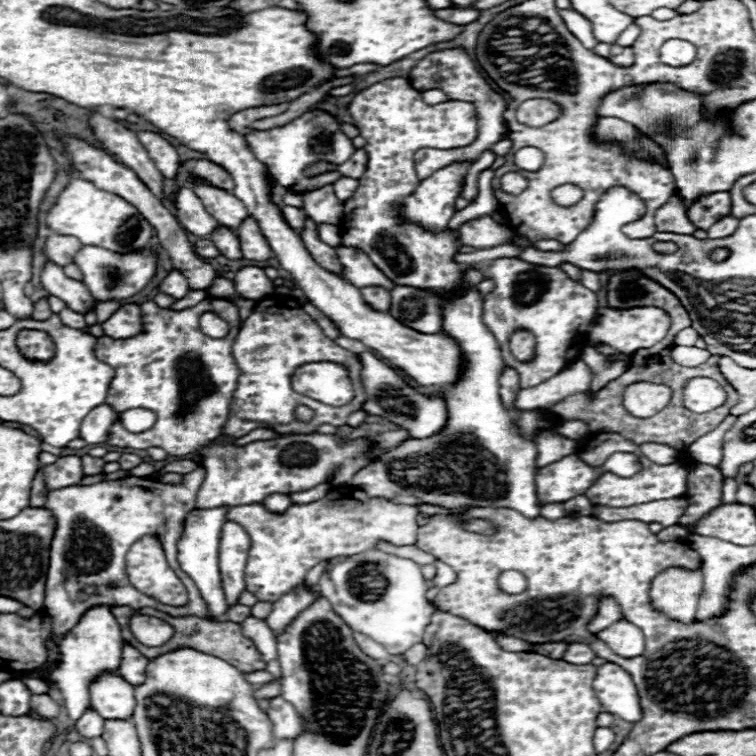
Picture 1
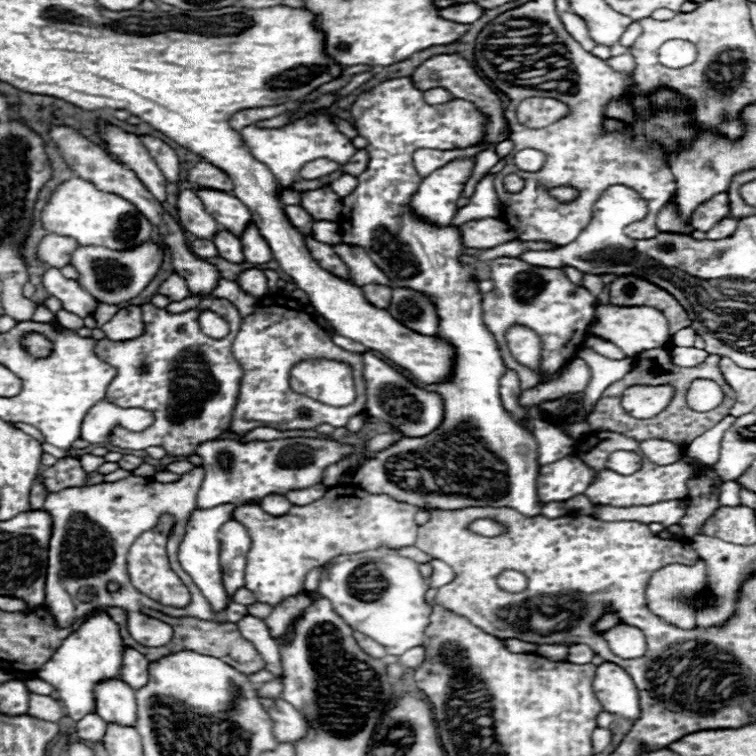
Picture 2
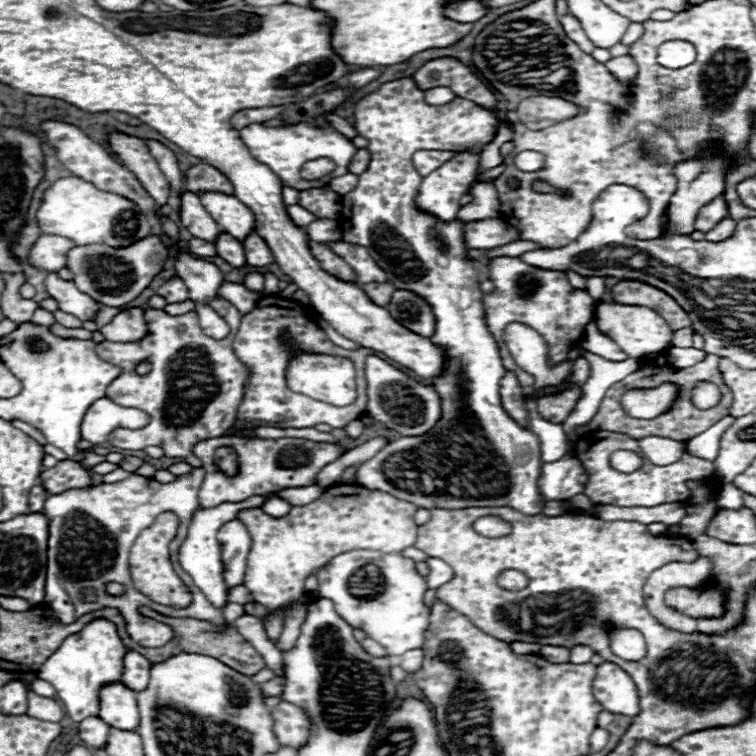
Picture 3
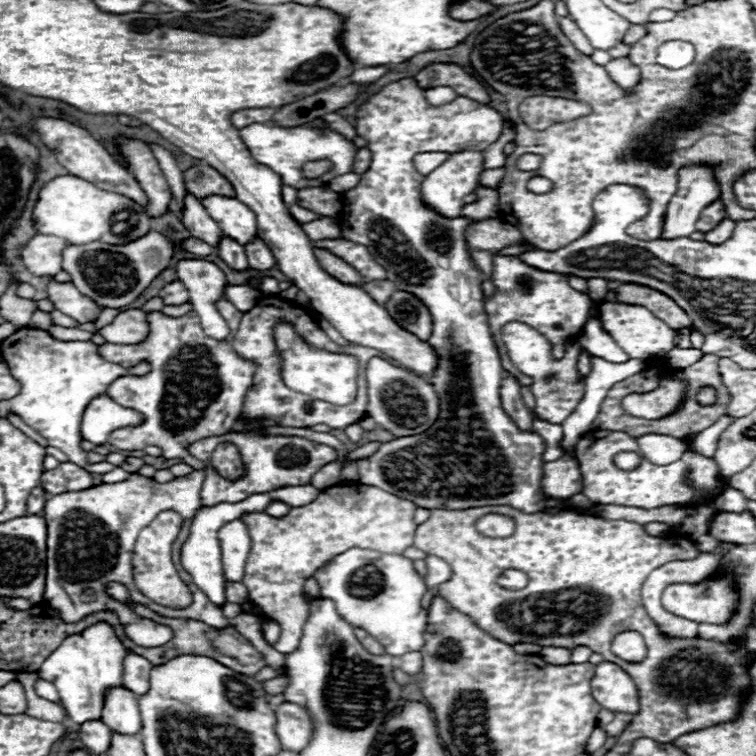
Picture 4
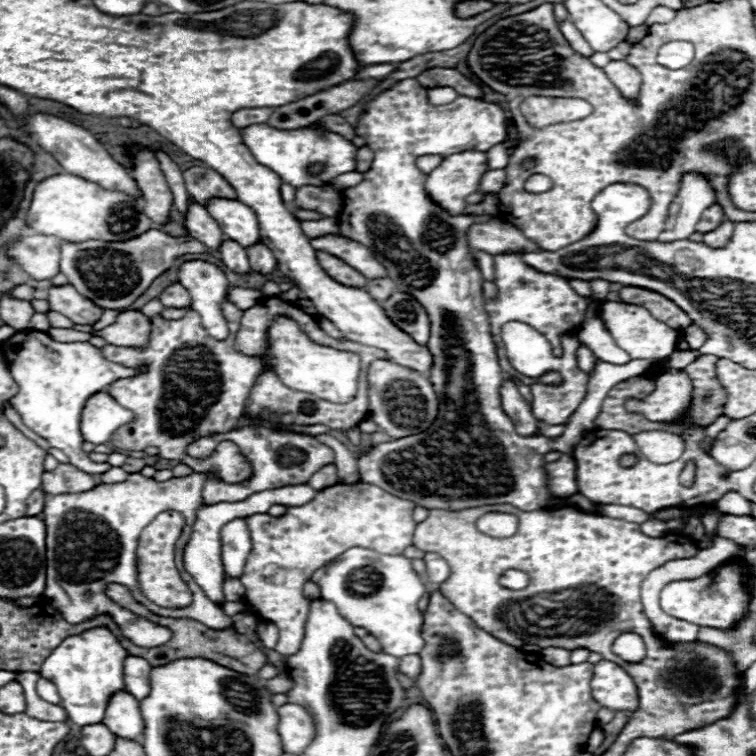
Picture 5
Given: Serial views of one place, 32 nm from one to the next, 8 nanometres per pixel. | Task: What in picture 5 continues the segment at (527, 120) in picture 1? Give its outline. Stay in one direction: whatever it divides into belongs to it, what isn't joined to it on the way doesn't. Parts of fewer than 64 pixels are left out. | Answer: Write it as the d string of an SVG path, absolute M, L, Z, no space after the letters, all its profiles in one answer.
M532 96L522 102L522 112L528 122L536 128L580 120L590 114L590 104L580 98L552 98L552 96Z

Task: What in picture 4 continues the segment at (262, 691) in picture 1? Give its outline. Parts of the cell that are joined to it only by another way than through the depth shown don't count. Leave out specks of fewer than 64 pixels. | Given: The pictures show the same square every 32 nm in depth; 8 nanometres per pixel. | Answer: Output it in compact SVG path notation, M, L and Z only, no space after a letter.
M280 674L280 676L264 682L264 690L266 690L270 696L282 694L286 688L288 688L288 676L286 676L286 674Z

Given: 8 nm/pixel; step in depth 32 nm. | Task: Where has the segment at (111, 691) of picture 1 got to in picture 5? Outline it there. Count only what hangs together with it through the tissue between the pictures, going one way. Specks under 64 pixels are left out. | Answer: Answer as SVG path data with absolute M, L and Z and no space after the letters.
M120 692L120 696L112 696L112 704L108 704L108 716L104 716L104 724L114 736L140 742L144 724L142 724L138 700L132 700L128 692Z

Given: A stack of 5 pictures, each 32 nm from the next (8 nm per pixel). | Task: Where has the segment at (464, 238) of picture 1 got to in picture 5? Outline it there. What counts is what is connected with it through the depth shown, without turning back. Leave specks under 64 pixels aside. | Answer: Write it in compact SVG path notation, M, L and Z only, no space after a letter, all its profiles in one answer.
M486 220L480 224L472 224L468 228L468 244L476 252L488 252L488 254L502 254L502 252L538 252L540 246L532 240L526 240L522 232L512 226L504 224L502 220Z

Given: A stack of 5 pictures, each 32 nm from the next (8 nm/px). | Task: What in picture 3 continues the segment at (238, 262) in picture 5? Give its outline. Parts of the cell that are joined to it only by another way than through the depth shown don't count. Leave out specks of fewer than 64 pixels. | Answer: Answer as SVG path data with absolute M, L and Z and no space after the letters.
M220 234L220 238L216 240L216 252L222 260L226 260L230 266L234 268L242 268L246 266L246 256L244 256L244 246L240 242L236 242L232 236L228 234Z

